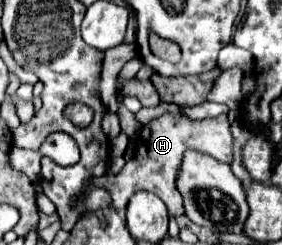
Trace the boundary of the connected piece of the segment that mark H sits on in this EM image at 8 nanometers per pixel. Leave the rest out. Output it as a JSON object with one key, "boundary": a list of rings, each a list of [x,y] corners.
{"boundary":[[[165,112],[163,116],[151,120],[147,126],[141,128],[141,136],[139,136],[139,142],[137,142],[137,148],[135,148],[135,156],[123,166],[123,170],[119,174],[107,172],[105,176],[97,178],[97,186],[109,192],[111,206],[115,210],[123,210],[127,206],[127,200],[135,192],[147,190],[147,192],[161,196],[161,200],[165,202],[171,216],[181,216],[183,214],[183,202],[181,202],[181,196],[175,188],[175,178],[177,178],[179,164],[181,164],[185,150],[205,152],[205,154],[211,154],[213,158],[217,158],[221,162],[229,164],[233,160],[233,156],[231,156],[233,136],[231,136],[231,130],[229,130],[227,116],[221,114],[221,116],[215,116],[215,118],[191,120],[187,116]]]}

